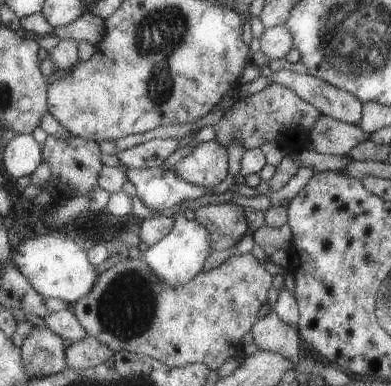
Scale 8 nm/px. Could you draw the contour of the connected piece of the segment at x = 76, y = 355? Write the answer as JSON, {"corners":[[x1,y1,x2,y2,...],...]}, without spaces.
{"corners":[[91,335,74,342,66,350,66,366,72,369,95,368,115,354,105,343]]}

